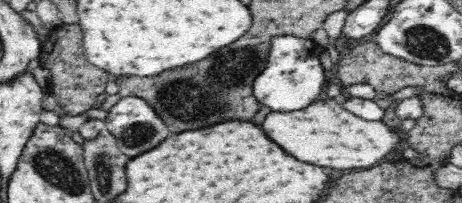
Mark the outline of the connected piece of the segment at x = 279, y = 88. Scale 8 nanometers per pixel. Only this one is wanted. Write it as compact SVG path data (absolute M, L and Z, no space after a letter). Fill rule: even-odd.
M293 35L277 37L272 42L273 50L269 64L255 82L255 96L261 104L279 110L299 110L317 100L324 88L327 74L320 64L319 55L324 50L309 39L293 38Z

